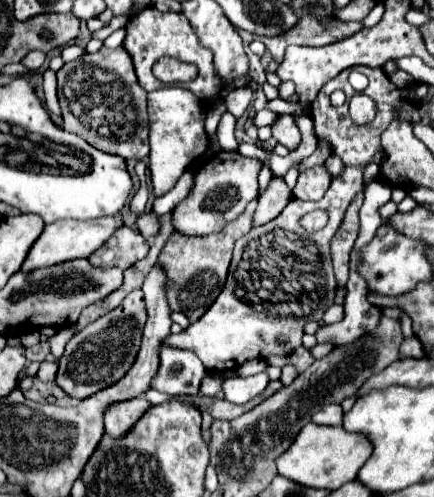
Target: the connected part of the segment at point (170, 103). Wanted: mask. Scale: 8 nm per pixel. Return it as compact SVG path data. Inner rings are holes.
M164 87L148 93L148 117L150 117L150 173L154 183L154 195L160 197L176 185L180 175L206 151L204 103L188 89Z

